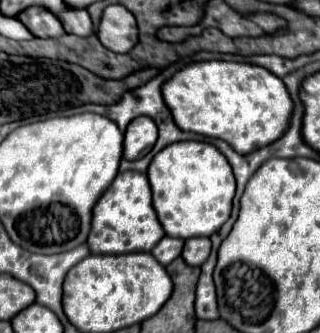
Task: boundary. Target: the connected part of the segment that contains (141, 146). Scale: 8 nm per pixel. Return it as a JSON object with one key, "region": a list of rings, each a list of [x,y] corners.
{"region":[[[150,117],[134,119],[124,133],[124,159],[134,161],[144,157],[158,139],[158,127]]]}

